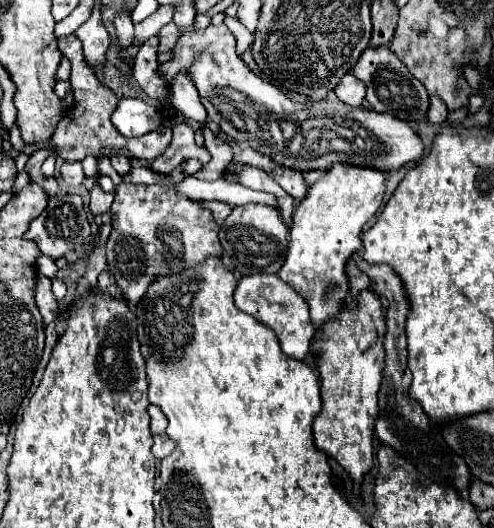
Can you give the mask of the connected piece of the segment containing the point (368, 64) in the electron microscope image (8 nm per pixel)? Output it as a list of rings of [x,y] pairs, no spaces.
[[[388,46],[366,48],[364,54],[360,56],[358,64],[354,66],[352,74],[366,84],[366,88],[368,88],[366,100],[370,102],[370,106],[376,112],[392,114],[392,116],[396,116],[396,118],[400,118],[404,122],[410,122],[410,124],[426,118],[430,96],[428,96],[424,84],[420,80],[416,80],[408,72],[408,68],[404,66],[404,62],[400,62],[396,58],[396,54],[392,54],[392,50]]]

